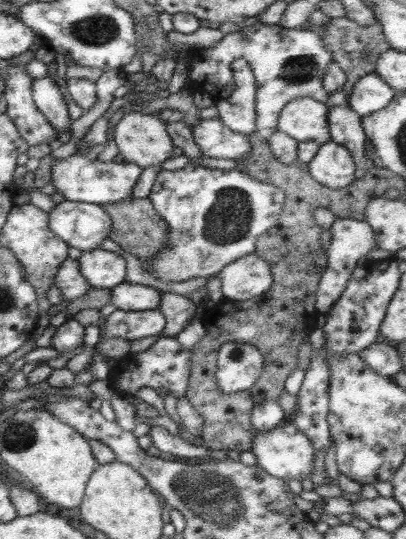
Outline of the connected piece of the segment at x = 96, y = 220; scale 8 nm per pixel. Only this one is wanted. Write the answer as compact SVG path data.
M64 200L57 203L47 214L49 217L47 223L54 235L65 241L69 247L82 252L101 248L101 242L108 238L109 231L112 230L110 216L100 207L100 204Z

